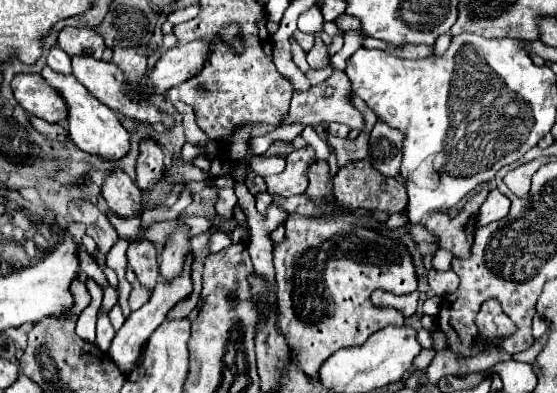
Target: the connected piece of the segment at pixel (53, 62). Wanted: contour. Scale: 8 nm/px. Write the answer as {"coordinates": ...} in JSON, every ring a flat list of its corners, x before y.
{"coordinates":[[54,45,50,49,50,55,48,55,48,67,56,73,62,73,62,75,70,75,72,73,72,65,70,65,70,55,64,53,58,45]]}

